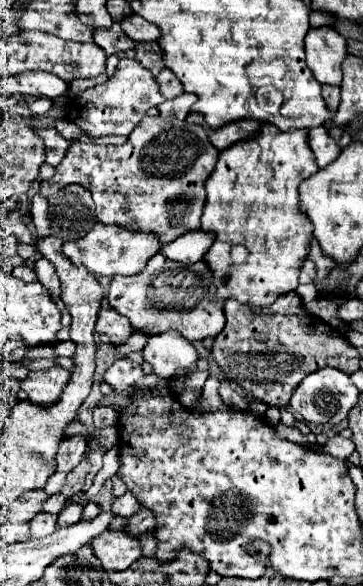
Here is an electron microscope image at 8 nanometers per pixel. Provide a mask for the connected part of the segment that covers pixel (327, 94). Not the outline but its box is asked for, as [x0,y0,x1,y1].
[322,85,341,127]

